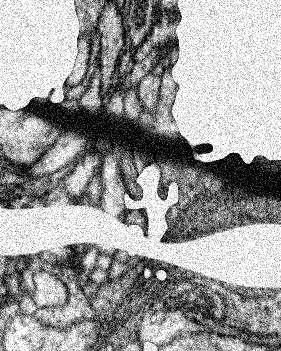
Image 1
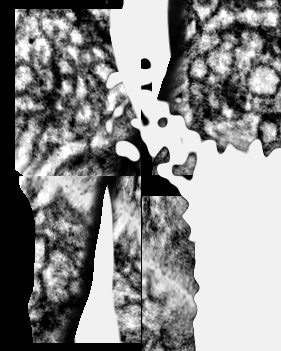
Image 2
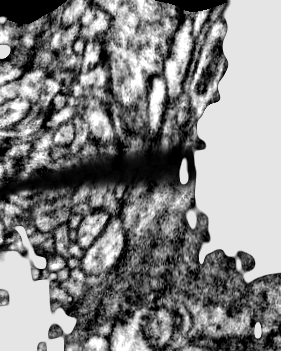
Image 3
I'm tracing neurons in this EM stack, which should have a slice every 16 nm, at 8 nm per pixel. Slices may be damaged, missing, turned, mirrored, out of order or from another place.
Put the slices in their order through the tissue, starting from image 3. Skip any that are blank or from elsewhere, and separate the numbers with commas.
3, 2, 1

